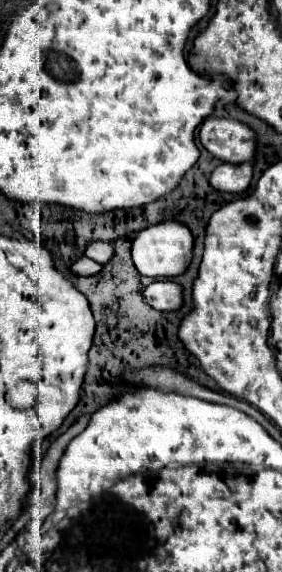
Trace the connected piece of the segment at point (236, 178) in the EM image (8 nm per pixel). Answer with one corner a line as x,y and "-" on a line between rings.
221,163
219,167
213,169
209,183
211,187
215,187
217,191
225,191
225,193
241,193
249,187
251,183
251,175
253,175
253,167
251,163

